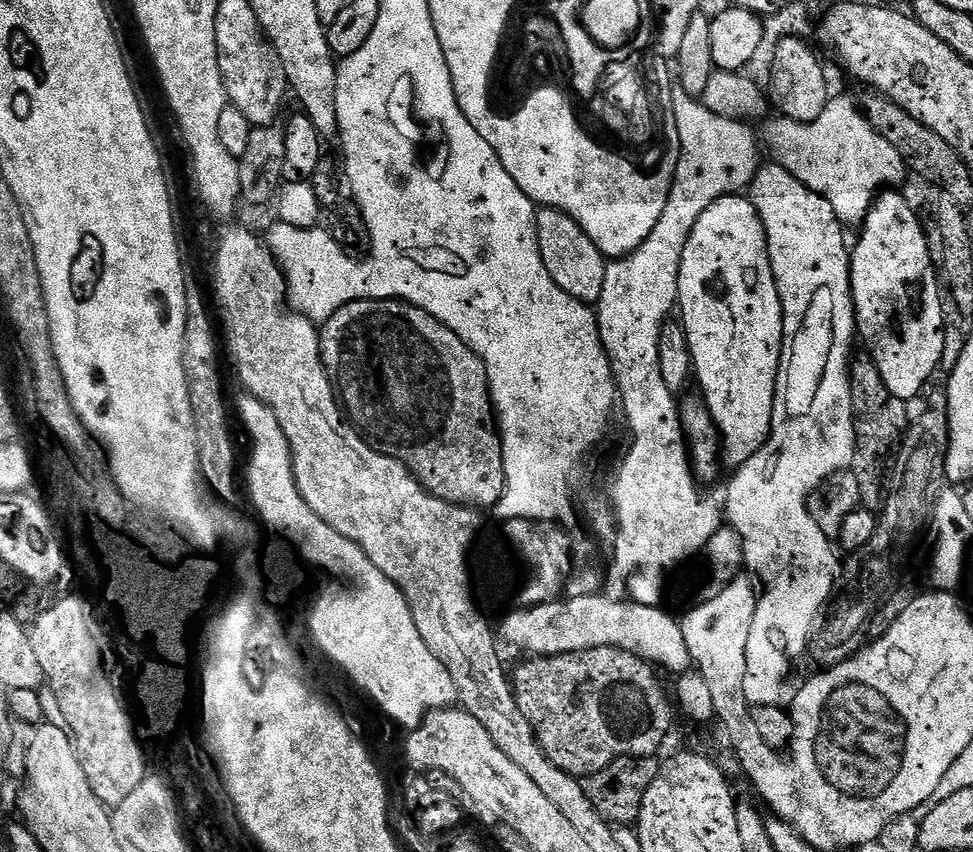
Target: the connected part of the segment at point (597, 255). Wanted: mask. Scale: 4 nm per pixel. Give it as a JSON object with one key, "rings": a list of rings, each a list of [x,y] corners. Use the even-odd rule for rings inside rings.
{"rings":[[[541,207],[536,213],[536,233],[538,234],[538,250],[542,254],[542,262],[546,270],[550,270],[550,278],[570,294],[570,298],[578,298],[583,304],[596,306],[602,298],[605,285],[607,263],[606,257],[590,242],[586,230],[574,222],[562,210]]]}

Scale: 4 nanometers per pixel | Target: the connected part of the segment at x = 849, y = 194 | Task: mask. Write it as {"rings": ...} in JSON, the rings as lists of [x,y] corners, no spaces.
{"rings":[[[836,95],[829,99],[826,110],[814,122],[794,122],[783,118],[775,118],[762,132],[762,140],[772,151],[771,159],[780,164],[798,182],[805,184],[814,194],[826,198],[830,206],[834,206],[834,214],[845,226],[863,225],[868,212],[876,203],[884,189],[892,190],[904,180],[906,165],[902,154],[886,142],[886,138],[878,131],[856,104],[848,96]]]}

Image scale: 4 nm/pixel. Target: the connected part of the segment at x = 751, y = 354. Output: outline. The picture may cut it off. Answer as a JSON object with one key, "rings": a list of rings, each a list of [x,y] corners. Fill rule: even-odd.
{"rings":[[[739,194],[718,198],[705,213],[695,222],[694,228],[690,231],[689,241],[685,244],[682,253],[681,268],[678,274],[678,314],[679,319],[686,330],[686,338],[690,346],[692,355],[692,366],[694,369],[694,380],[702,393],[704,402],[708,405],[708,410],[716,423],[722,441],[722,460],[725,465],[729,464],[729,469],[741,468],[770,438],[772,433],[772,419],[774,418],[774,398],[776,397],[776,379],[780,373],[780,362],[782,360],[782,350],[784,349],[784,315],[782,314],[782,302],[778,294],[778,286],[774,278],[774,270],[770,266],[770,254],[768,253],[768,243],[766,242],[766,230],[762,226],[762,218],[758,210],[752,205],[751,199],[747,195]]]}

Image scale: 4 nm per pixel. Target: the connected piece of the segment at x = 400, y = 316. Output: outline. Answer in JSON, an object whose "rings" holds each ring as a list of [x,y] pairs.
{"rings":[[[351,300],[346,306],[342,306],[331,318],[323,321],[320,333],[320,357],[324,363],[324,369],[328,375],[328,381],[332,383],[332,391],[336,393],[347,419],[350,421],[356,433],[367,442],[374,450],[378,450],[387,456],[393,456],[398,462],[407,466],[416,481],[430,494],[442,498],[451,504],[462,504],[477,510],[495,509],[496,504],[504,497],[504,444],[500,440],[496,414],[492,406],[492,395],[488,392],[488,375],[486,366],[438,318],[426,314],[418,306],[408,304],[404,300]]]}

